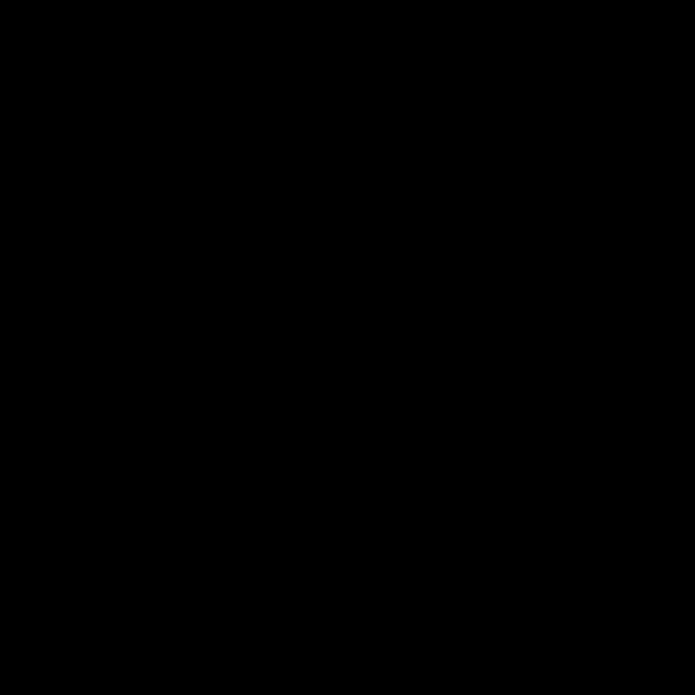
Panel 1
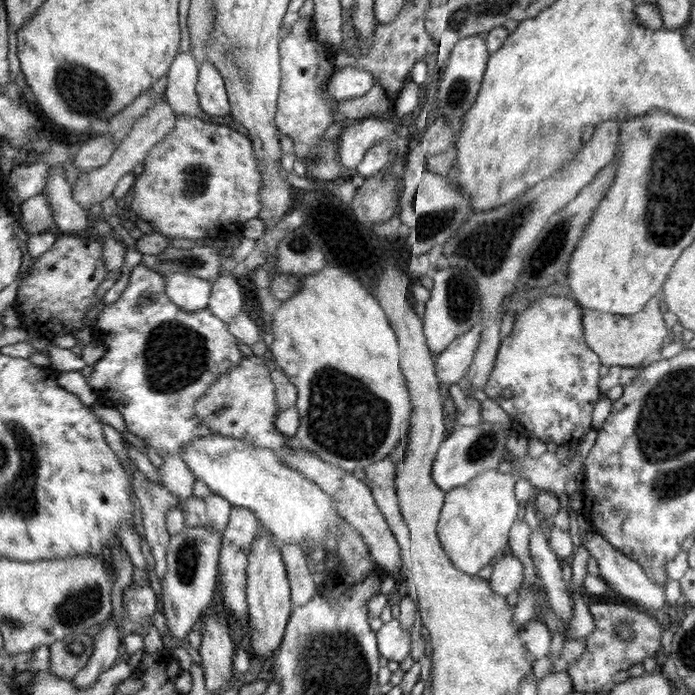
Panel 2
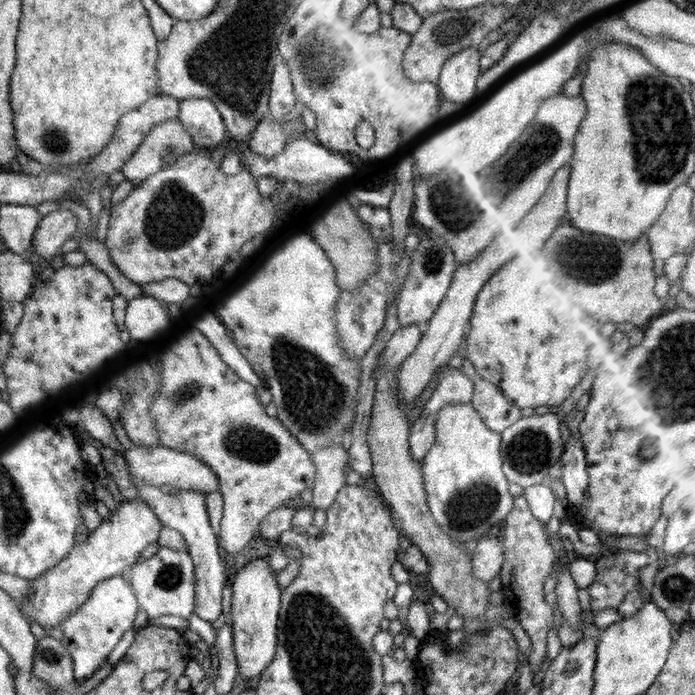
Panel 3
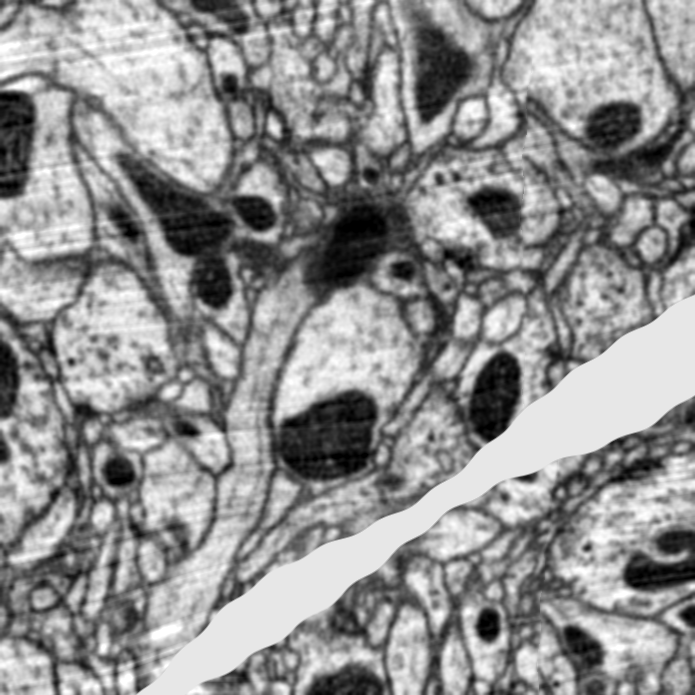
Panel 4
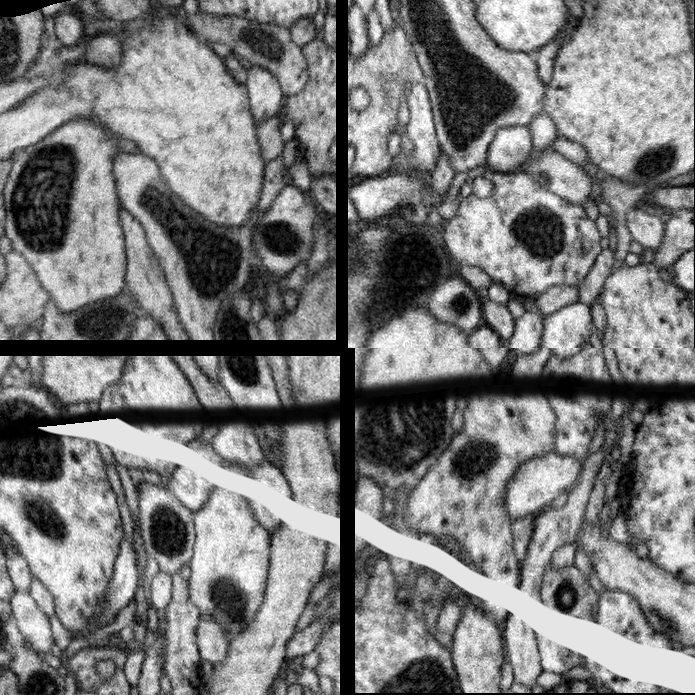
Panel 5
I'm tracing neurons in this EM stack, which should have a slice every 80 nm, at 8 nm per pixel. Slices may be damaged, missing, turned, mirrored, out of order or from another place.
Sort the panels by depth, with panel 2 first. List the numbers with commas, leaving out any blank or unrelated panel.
2, 4, 5, 3

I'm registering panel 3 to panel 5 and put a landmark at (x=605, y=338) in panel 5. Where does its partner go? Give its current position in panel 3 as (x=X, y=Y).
(x=118, y=337)

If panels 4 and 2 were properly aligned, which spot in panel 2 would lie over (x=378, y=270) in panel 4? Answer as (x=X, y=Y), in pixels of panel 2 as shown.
(x=309, y=249)

